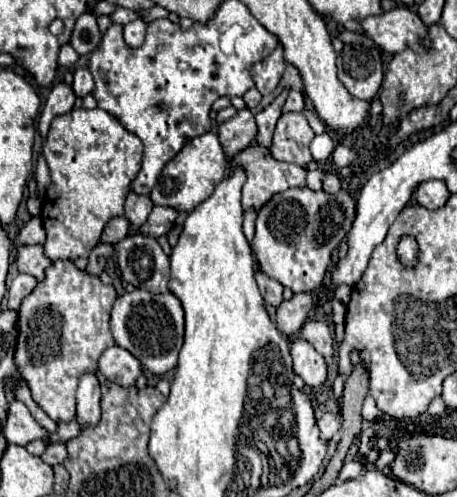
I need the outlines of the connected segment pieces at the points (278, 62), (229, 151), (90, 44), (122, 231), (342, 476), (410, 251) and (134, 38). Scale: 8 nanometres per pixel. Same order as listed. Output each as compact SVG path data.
M277 46L265 60L257 62L251 70L251 76L255 80L255 86L261 94L269 94L275 90L275 86L281 80L281 74L285 70L285 60L283 60L283 48Z
M247 108L239 110L233 118L225 120L217 126L217 136L219 136L219 142L227 156L235 156L243 148L247 148L249 142L255 138L255 134L257 134L255 116Z
M83 14L73 28L71 34L71 46L79 52L79 54L89 54L99 46L101 40L101 32L97 28L97 20L95 14Z
M125 216L113 218L113 220L107 224L107 228L105 228L103 236L101 236L101 242L117 244L117 242L119 242L119 240L123 240L129 232L131 232L131 224L129 224L129 220L127 220Z
M351 460L351 462L345 462L343 464L343 468L341 468L341 472L339 472L339 480L353 480L353 478L357 478L357 476L361 476L363 474L363 464L361 462L357 462L357 460Z
M403 238L397 246L397 254L399 254L399 260L405 264L405 266L413 266L415 260L417 260L417 244L413 238Z
M141 18L129 22L125 26L125 42L131 46L131 48L139 48L145 40L145 32L147 32L147 22L143 22Z

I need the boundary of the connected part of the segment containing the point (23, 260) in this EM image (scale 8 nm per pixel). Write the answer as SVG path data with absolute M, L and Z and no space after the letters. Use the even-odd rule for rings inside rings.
M23 244L17 254L17 268L19 272L31 274L37 280L45 278L45 268L51 266L51 260L45 256L41 244Z

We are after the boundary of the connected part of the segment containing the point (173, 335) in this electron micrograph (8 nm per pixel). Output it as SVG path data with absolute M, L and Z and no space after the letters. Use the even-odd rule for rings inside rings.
M135 288L117 298L111 312L111 332L115 342L129 350L153 374L167 374L177 364L179 348L183 346L183 306L173 292L153 294L145 288Z

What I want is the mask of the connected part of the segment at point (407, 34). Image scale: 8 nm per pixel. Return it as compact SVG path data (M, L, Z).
M397 6L379 16L367 16L359 20L359 26L365 36L389 54L397 54L407 46L413 50L425 50L417 42L427 34L427 28L407 6Z

